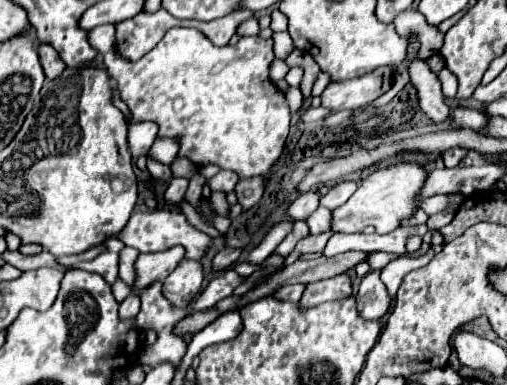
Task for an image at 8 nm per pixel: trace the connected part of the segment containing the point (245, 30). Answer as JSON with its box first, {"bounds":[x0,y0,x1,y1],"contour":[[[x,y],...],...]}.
{"bounds":[236,17,260,36],"contour":[[[252,17],[240,24],[236,33],[240,36],[257,36],[260,31],[258,20]]]}

